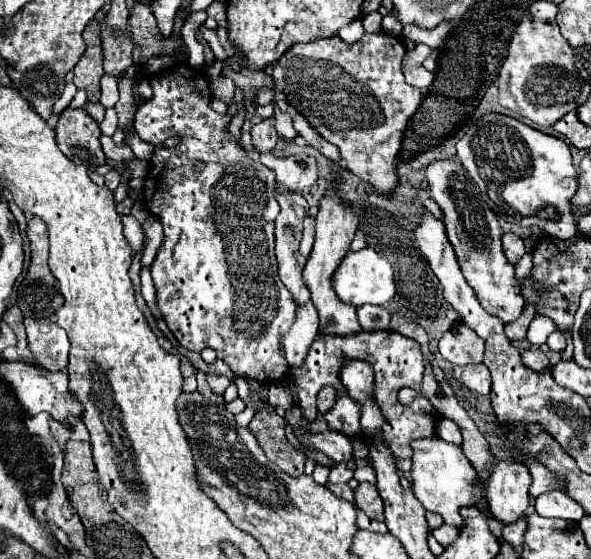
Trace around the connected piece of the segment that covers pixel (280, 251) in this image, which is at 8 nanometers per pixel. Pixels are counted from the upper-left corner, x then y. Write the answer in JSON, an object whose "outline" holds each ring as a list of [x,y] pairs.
{"outline":[[[290,190],[280,192],[276,200],[278,200],[280,208],[282,208],[278,218],[276,218],[276,228],[274,228],[274,236],[276,236],[274,252],[276,252],[276,260],[278,260],[278,274],[284,280],[286,288],[294,294],[296,304],[304,304],[306,300],[310,300],[310,292],[308,292],[308,288],[304,284],[304,278],[302,278],[306,258],[300,254],[298,242],[300,242],[300,236],[302,236],[302,222],[308,216],[308,202],[306,202],[306,198],[302,194],[290,192]]]}

